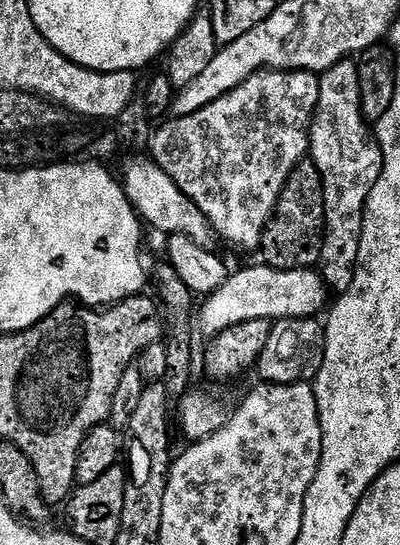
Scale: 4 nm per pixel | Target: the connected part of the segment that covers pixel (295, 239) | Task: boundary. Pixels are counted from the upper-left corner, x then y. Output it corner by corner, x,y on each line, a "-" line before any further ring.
301,162
293,169
289,181
283,184
283,192
275,206
275,214
263,230
262,262
281,271
306,271
314,268
323,248
324,217
323,182
319,171
314,163

